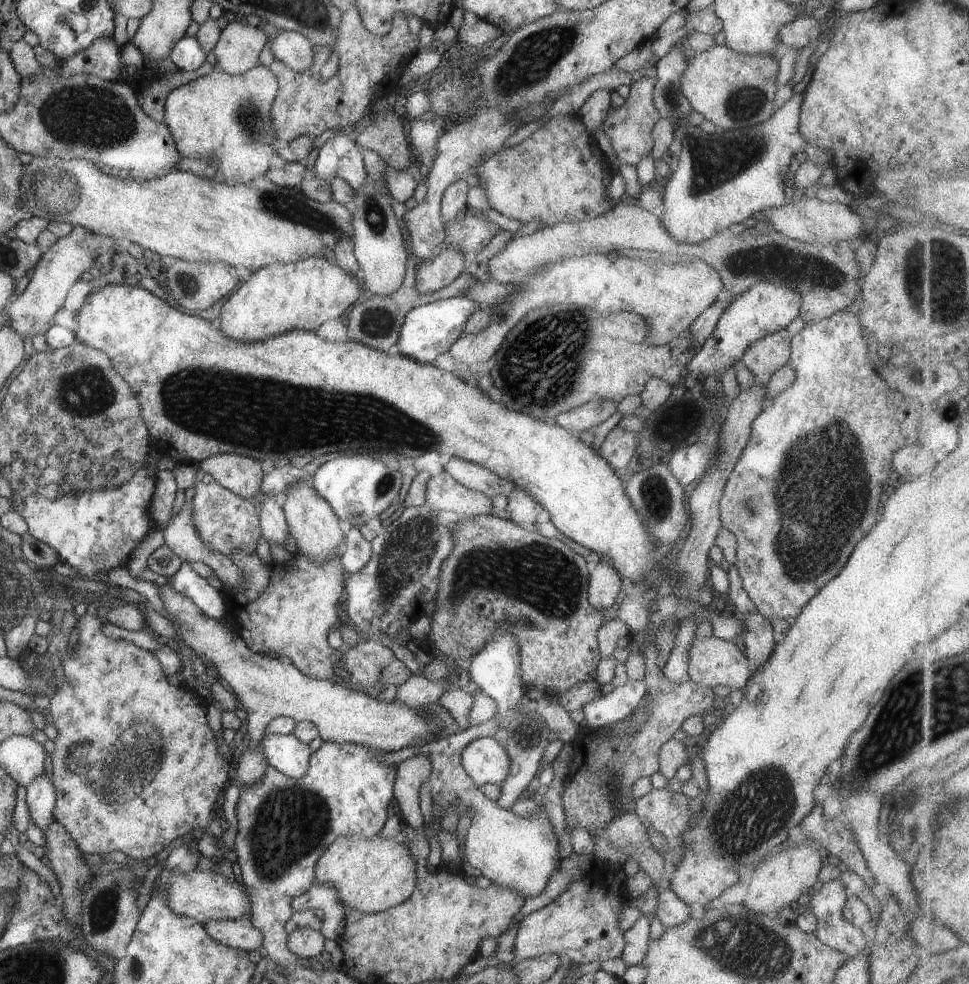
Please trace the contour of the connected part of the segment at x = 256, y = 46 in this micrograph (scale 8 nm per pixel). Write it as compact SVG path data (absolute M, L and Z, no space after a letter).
M244 21L231 22L223 28L212 49L217 68L229 75L246 72L258 65L258 56L267 42L260 26L247 26Z

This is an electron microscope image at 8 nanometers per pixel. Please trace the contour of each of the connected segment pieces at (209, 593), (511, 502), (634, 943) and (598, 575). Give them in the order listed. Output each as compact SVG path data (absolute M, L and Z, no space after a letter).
M188 561L181 562L179 570L168 580L169 586L183 594L185 598L190 598L209 618L219 620L224 617L226 603L219 591L211 587L207 581L195 573Z
M523 489L508 500L502 511L497 511L496 517L513 521L523 529L532 530L535 526L535 518L541 512L542 506L534 501Z
M641 914L634 925L623 933L625 946L621 951L620 958L626 968L639 965L648 948L649 921Z
M597 562L588 574L588 601L598 611L608 609L617 601L621 578L616 570L603 563Z

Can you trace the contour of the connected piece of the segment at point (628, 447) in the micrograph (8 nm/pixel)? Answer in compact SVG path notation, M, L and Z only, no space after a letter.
M615 426L607 433L597 452L613 469L626 470L637 445L638 436L633 431Z

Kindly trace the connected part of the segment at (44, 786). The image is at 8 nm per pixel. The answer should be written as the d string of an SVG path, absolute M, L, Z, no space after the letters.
M48 765L39 776L35 776L25 786L25 802L29 819L40 831L47 830L47 826L54 821L52 813L55 794L49 780L50 776L46 774L47 770Z

